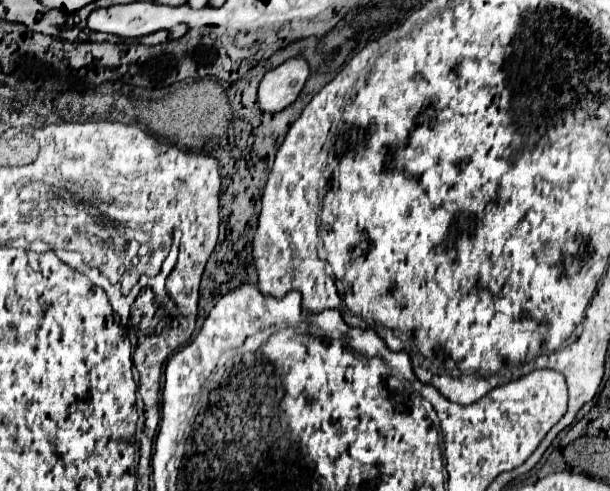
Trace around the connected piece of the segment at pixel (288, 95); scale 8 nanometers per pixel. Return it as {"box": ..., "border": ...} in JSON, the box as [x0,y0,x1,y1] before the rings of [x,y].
{"box":[258,56,310,112],"border":[[[304,56],[286,60],[274,70],[268,70],[258,88],[258,104],[264,112],[280,112],[288,108],[304,88],[310,76],[310,66]]]}

